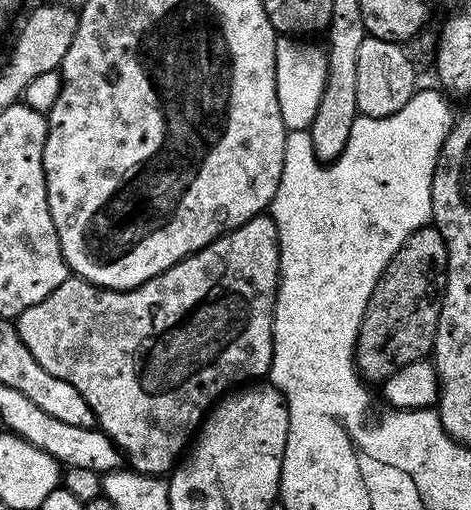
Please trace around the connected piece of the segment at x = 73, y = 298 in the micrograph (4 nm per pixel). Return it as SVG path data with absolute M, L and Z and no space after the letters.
M264 213L245 221L245 225L234 227L225 232L220 239L214 239L199 251L194 251L189 257L177 261L165 273L145 281L128 291L114 291L108 287L98 287L88 283L86 279L69 277L49 297L37 301L37 305L29 305L17 316L17 330L25 349L33 353L37 365L53 377L61 381L69 381L81 397L93 409L98 430L104 431L115 446L119 448L122 458L129 462L130 470L138 471L140 475L166 476L176 466L177 460L184 454L185 448L192 442L206 414L224 398L232 389L246 384L248 381L259 381L270 372L273 357L273 321L275 320L275 298L279 292L279 234L277 225L270 214Z

